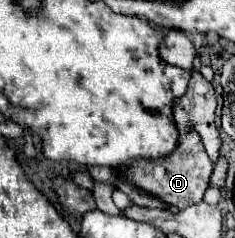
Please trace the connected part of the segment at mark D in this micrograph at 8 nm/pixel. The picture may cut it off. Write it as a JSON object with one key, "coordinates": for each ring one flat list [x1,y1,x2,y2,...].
{"coordinates":[[188,129,186,133,180,133,178,145,172,151,172,155,160,157,160,159,134,159,116,169,118,169,118,175,130,185,134,185,136,189,168,205,176,205,178,209,184,209,192,203,202,201,212,175,212,161,206,155,198,135,194,135,194,129]]}

